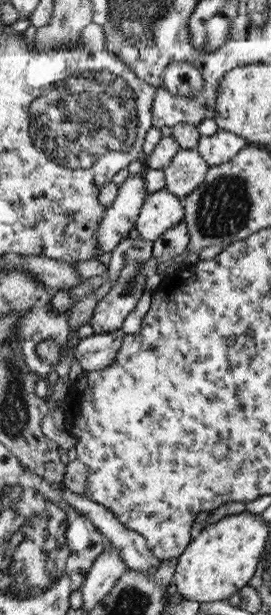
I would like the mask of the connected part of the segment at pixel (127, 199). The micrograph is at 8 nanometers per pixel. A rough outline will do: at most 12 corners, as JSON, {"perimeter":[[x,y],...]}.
{"perimeter":[[129,175],[97,227],[101,254],[136,228],[145,203],[143,175]]}

